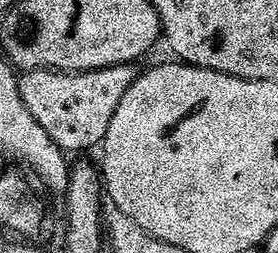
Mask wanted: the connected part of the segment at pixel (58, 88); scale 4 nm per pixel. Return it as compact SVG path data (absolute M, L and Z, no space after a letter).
M129 63L95 71L23 71L18 75L20 101L28 105L28 113L36 117L40 129L56 141L61 151L90 153L86 151L93 147L94 150L101 148L106 140L108 125L112 125L112 117L116 117L116 109L120 101L124 101L124 93L132 89L139 74L139 68Z

